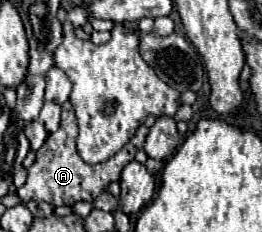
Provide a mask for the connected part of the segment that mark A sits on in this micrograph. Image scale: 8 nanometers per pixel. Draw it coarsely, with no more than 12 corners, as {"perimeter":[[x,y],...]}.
{"perimeter":[[73,105],[17,189],[23,203],[93,203],[143,147],[145,125],[105,163],[79,157]]}

